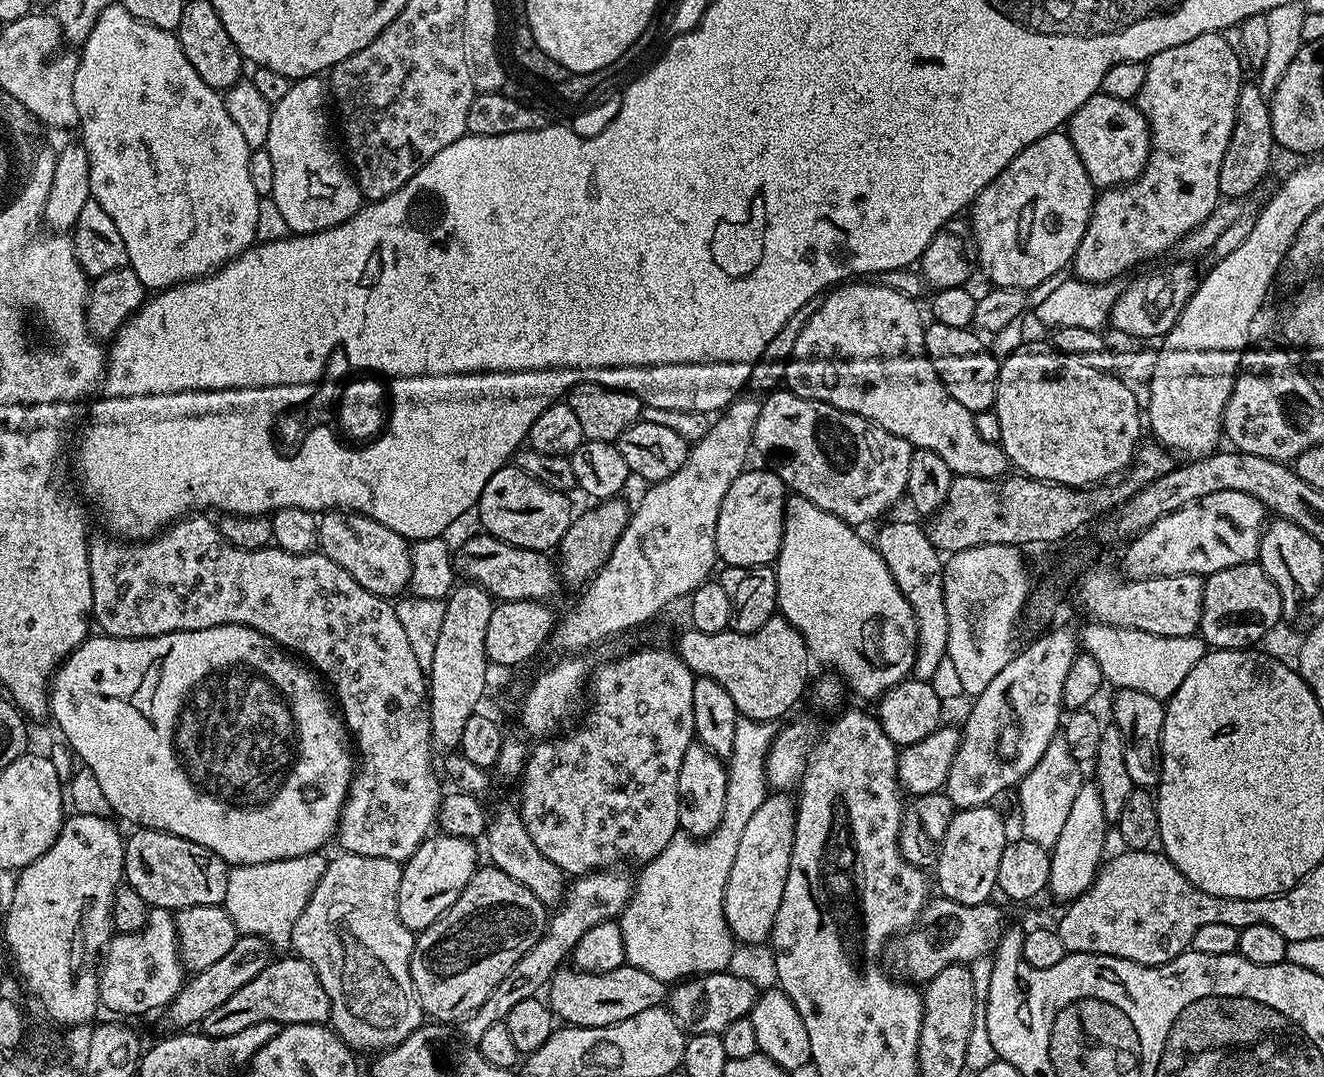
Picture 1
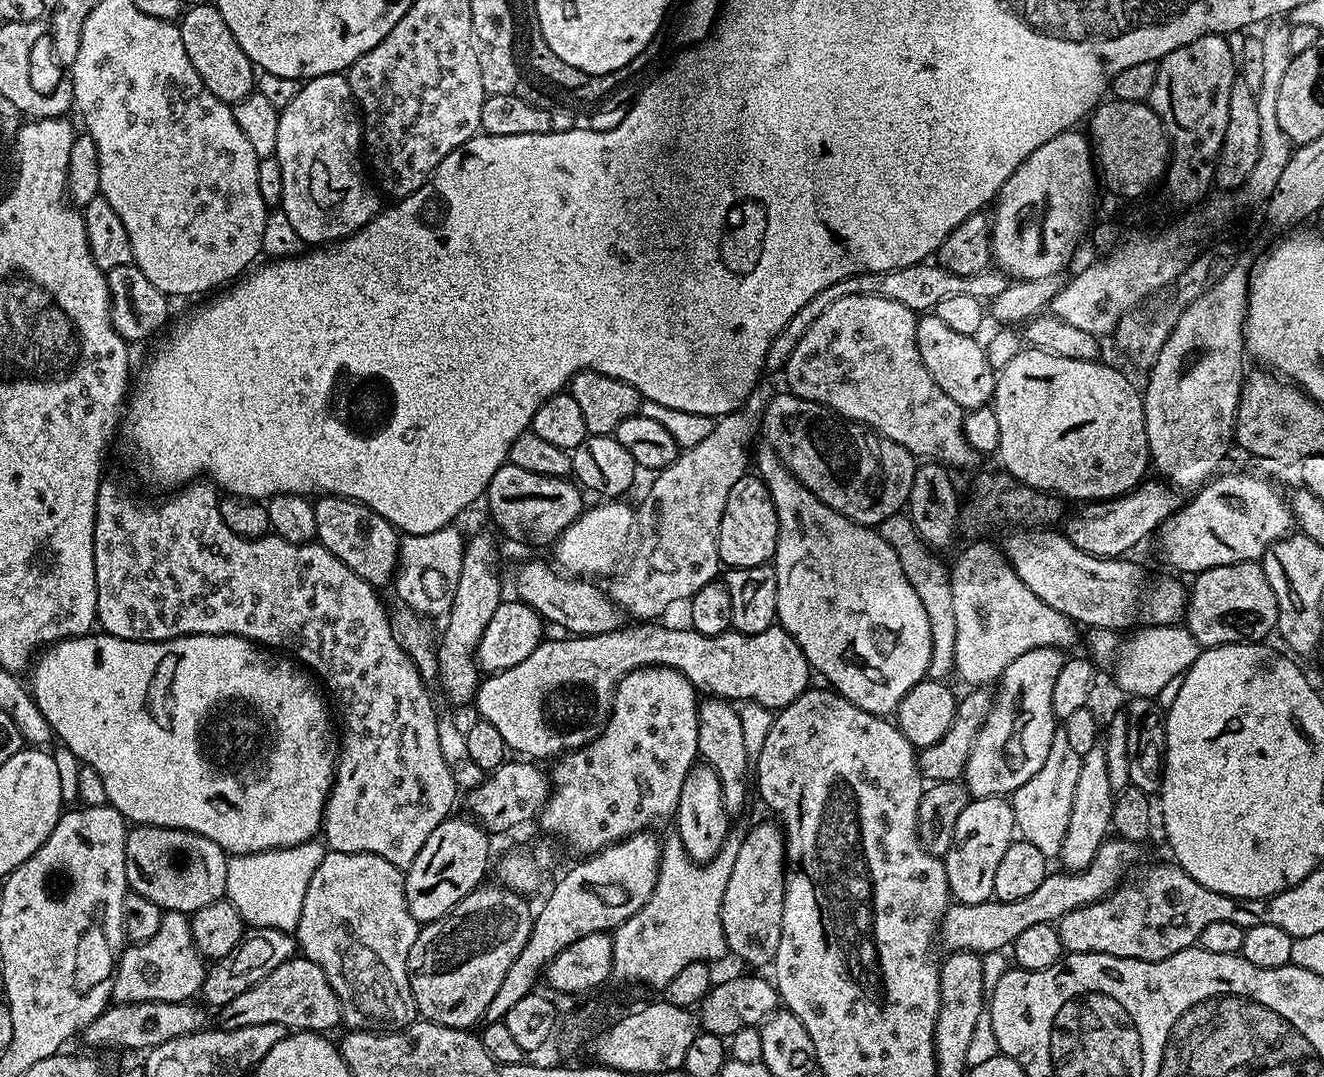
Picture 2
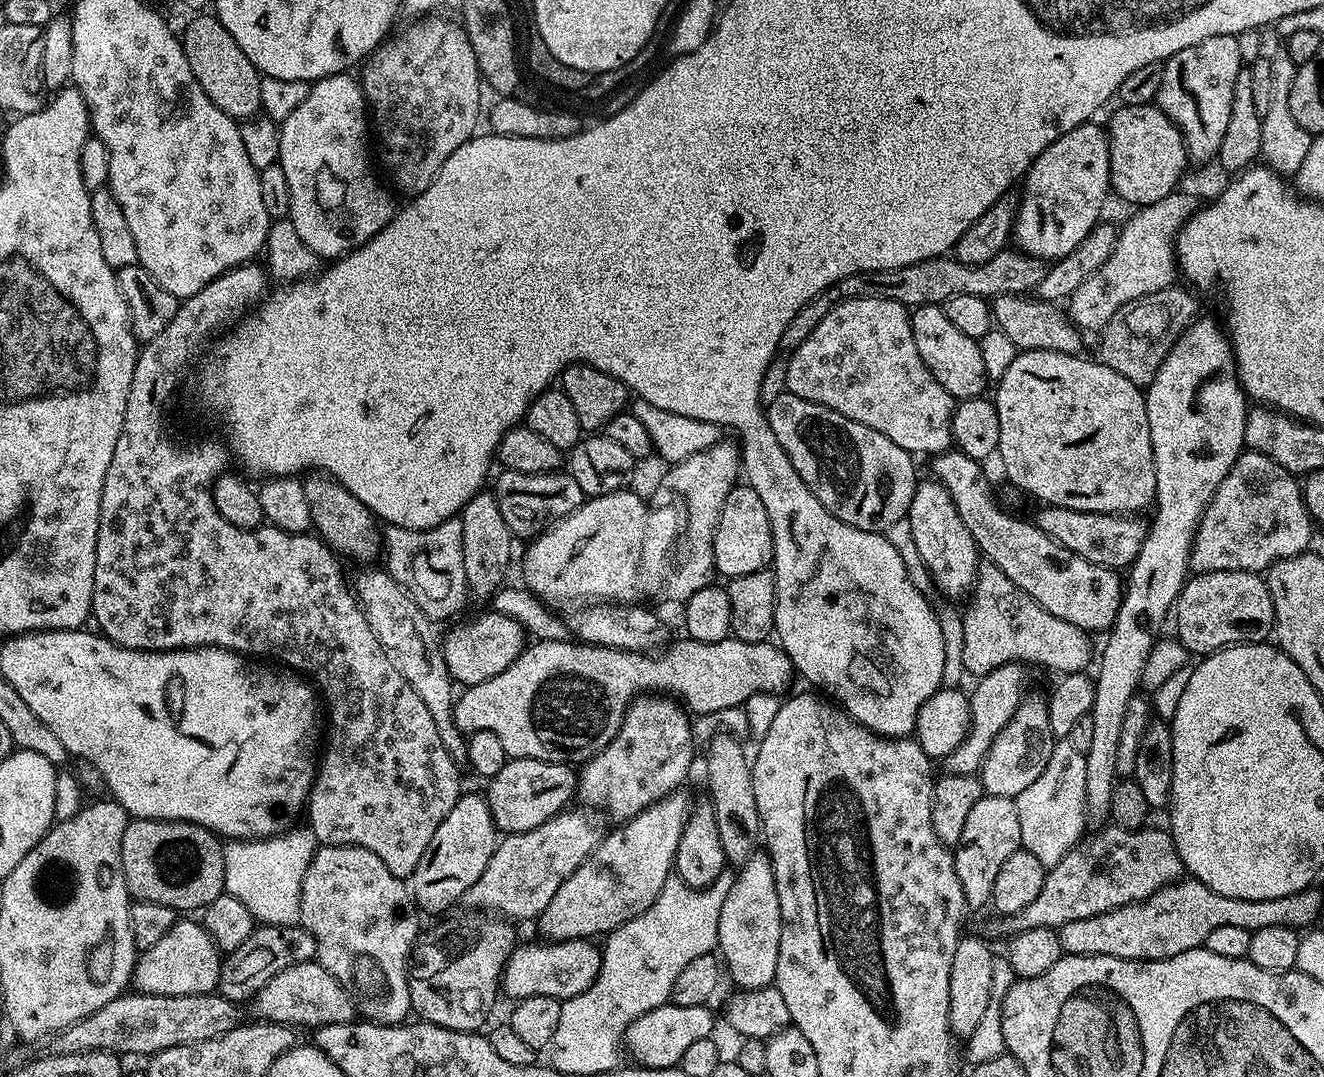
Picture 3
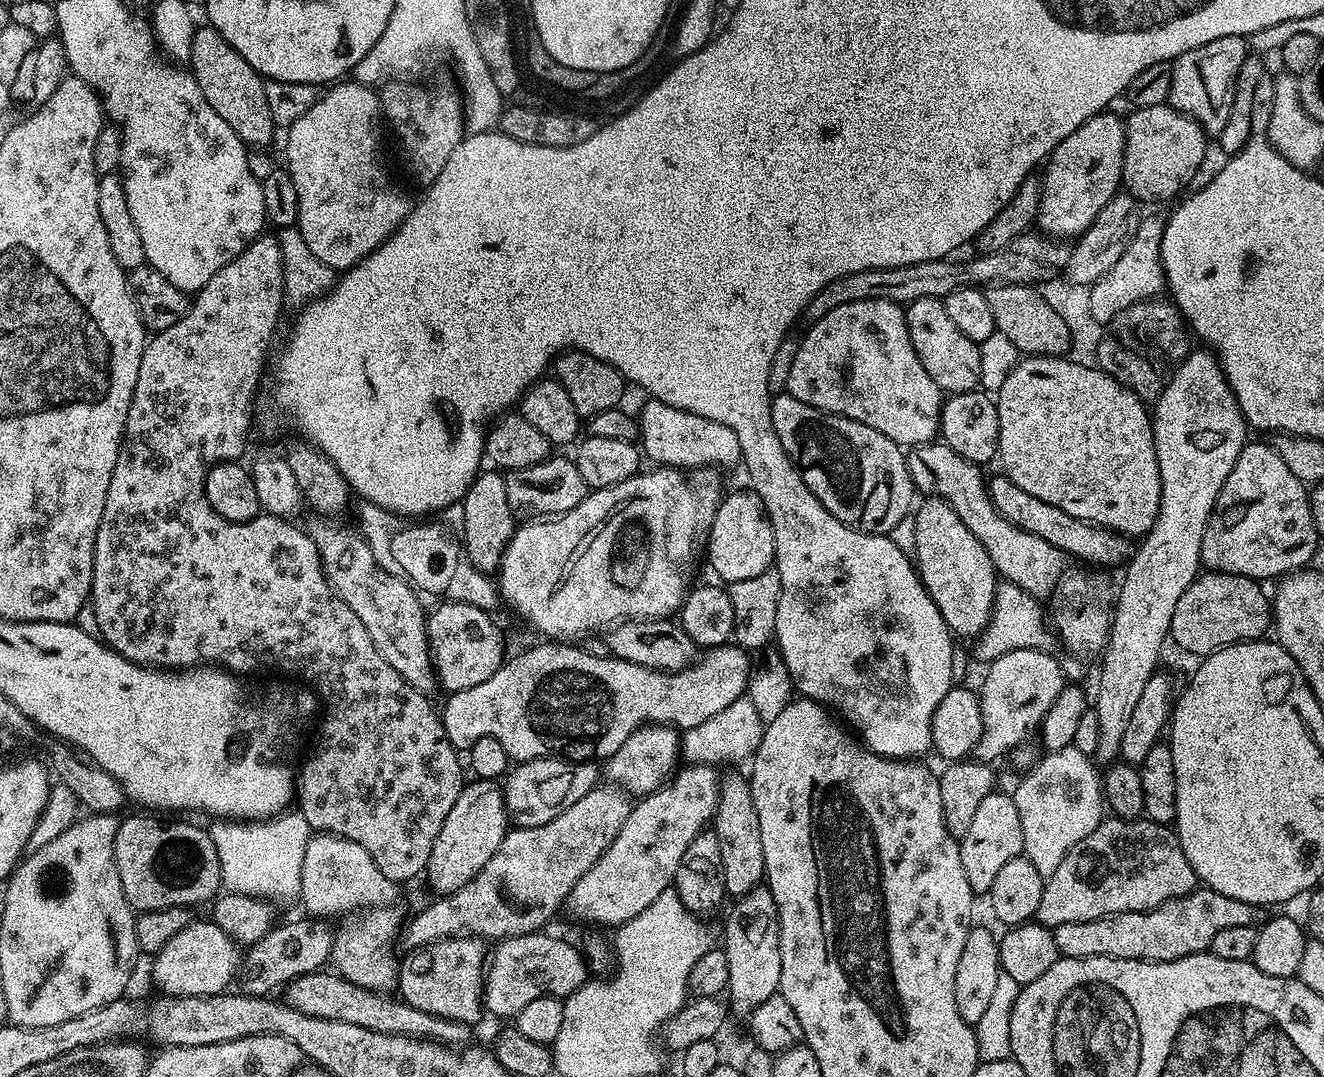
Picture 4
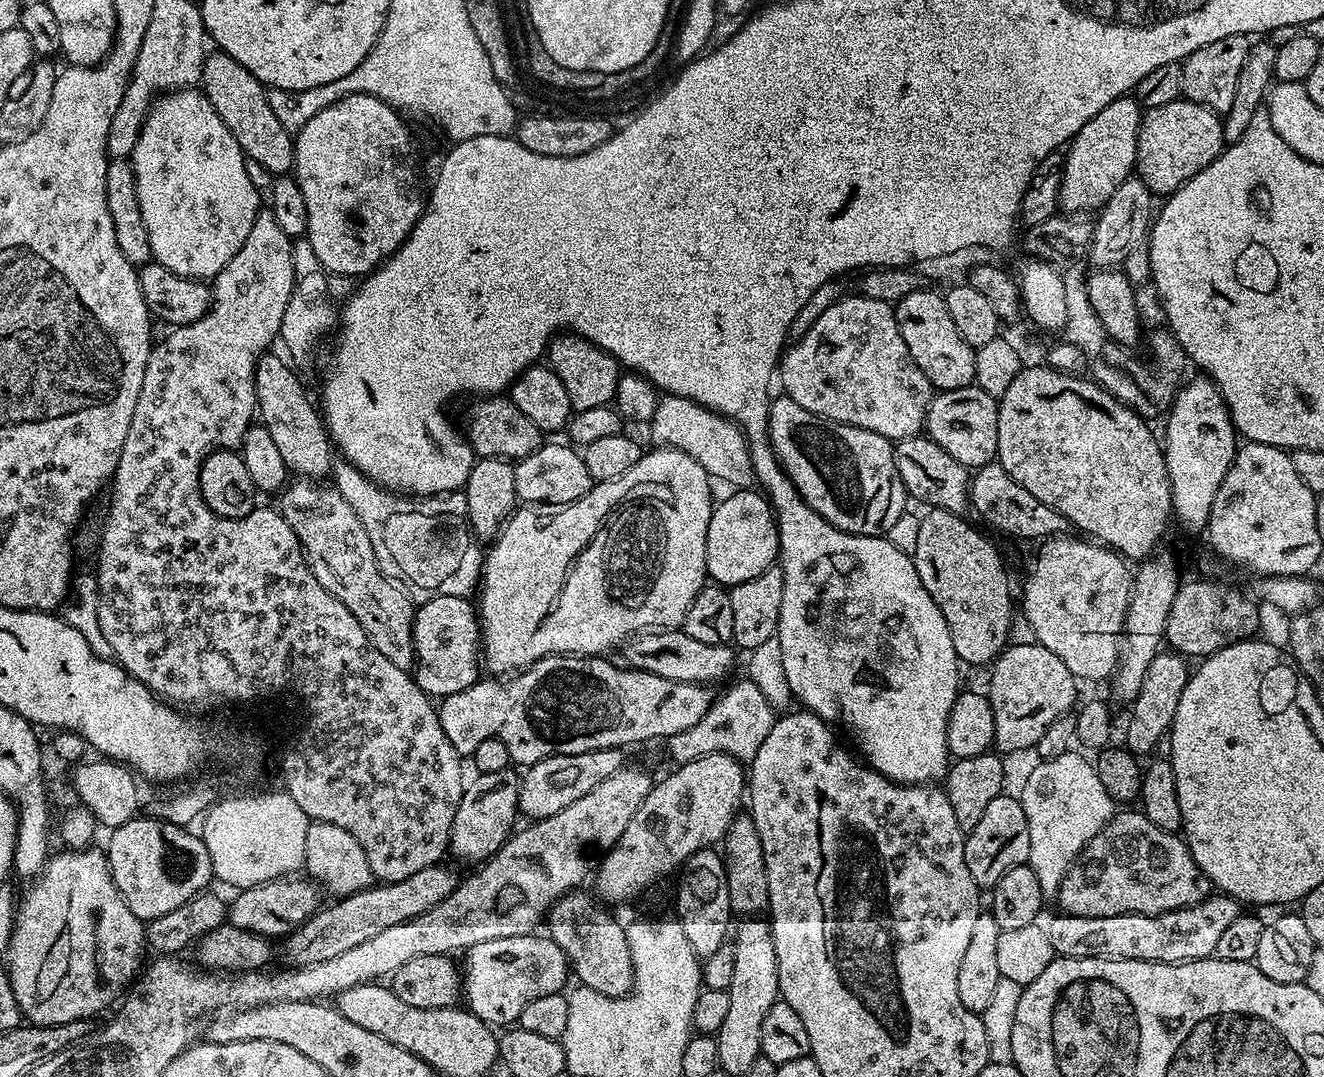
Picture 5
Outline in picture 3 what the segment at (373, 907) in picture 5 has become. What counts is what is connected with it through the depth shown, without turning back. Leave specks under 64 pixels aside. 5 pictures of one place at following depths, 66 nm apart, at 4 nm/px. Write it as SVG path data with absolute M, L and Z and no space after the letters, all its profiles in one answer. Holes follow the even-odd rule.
M265 924L253 927L250 938L238 946L238 950L227 953L220 965L219 995L237 1002L251 1001L252 997L274 978L274 974L282 974L286 966L301 964L313 959L316 955L314 938L304 928L296 924Z

